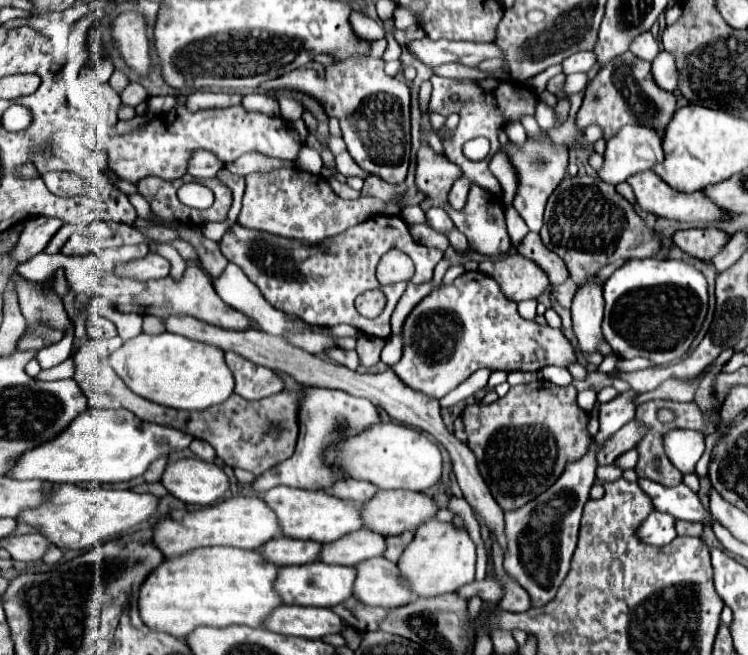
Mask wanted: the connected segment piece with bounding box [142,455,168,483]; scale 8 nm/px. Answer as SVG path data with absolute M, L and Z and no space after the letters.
M158 457L148 469L146 469L146 473L142 475L142 483L146 483L146 481L158 481L160 477L162 477L162 469L166 467L166 463L168 463L168 457Z

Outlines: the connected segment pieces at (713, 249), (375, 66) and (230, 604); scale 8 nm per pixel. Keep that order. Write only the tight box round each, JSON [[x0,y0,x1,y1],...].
[[672,225,730,263],[260,57,410,183],[138,547,282,637]]

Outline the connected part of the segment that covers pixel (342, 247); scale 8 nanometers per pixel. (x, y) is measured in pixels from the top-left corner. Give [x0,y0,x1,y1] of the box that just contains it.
[220,215,442,339]

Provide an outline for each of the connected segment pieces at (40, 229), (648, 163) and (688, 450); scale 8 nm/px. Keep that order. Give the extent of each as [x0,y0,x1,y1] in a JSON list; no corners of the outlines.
[[10,217,64,263],[596,125,664,185],[664,429,704,473]]

